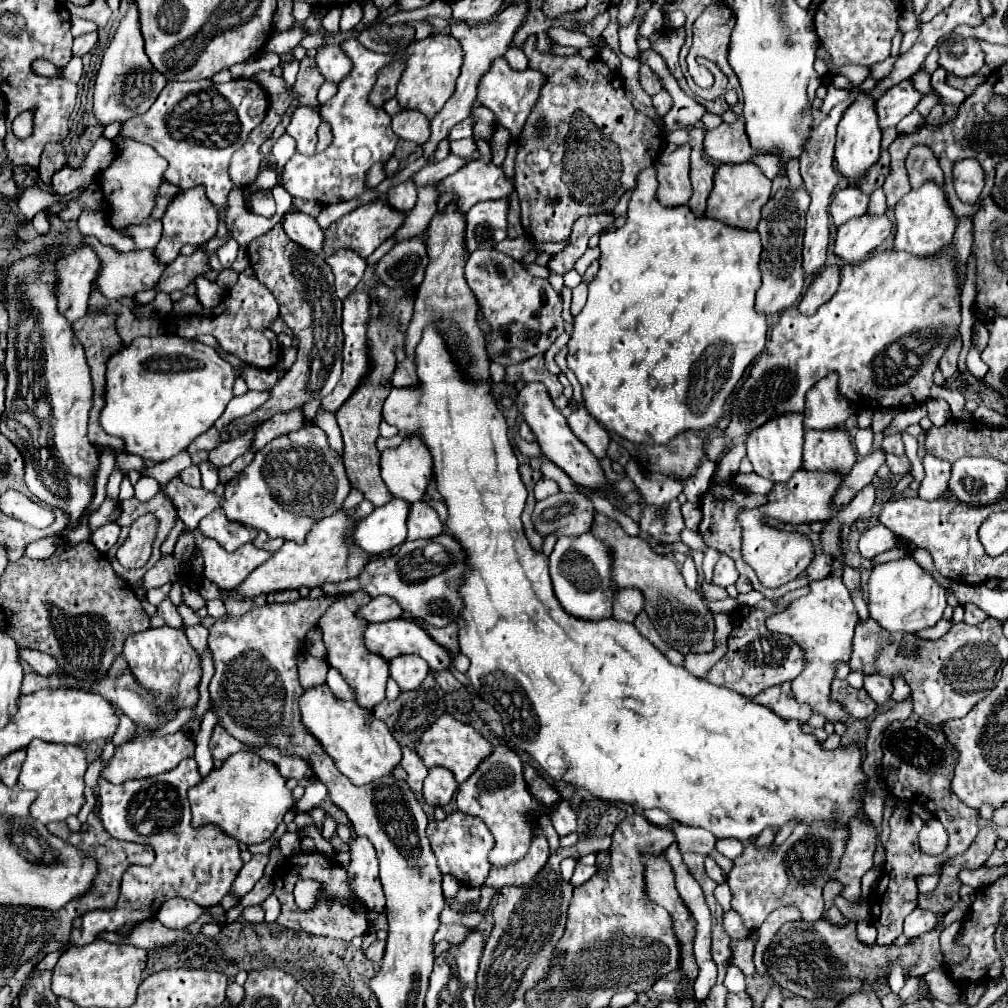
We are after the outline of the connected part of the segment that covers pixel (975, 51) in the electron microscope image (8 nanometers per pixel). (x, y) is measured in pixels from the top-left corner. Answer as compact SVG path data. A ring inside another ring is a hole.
M951 38L947 40L945 44L941 44L939 48L941 52L941 58L939 58L939 64L955 74L955 76L973 76L981 70L981 66L985 64L985 52L981 50L979 42L969 38Z

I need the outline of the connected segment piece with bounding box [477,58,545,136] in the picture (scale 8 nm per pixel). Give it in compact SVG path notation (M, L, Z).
M505 58L495 60L495 64L491 64L491 68L483 74L483 80L479 80L479 88L477 88L477 100L479 104L487 106L489 110L495 112L497 116L497 124L505 126L507 130L511 130L513 136L519 136L523 130L523 124L531 112L531 108L535 106L537 98L539 98L539 90L543 86L545 78L541 72L537 70L523 70L517 72L513 70Z

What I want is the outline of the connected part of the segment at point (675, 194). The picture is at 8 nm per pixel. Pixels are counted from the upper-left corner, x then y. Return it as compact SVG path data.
M683 144L671 154L661 154L655 162L657 170L657 200L663 206L681 206L691 198L691 180L689 180L689 152L691 146Z

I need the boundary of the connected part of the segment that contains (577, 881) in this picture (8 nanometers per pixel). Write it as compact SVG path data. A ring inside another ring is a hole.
M577 862L577 866L575 866L575 874L573 874L573 878L571 878L571 886L575 886L575 888L581 886L581 884L587 882L595 872L597 872L595 866L583 866L583 864Z

